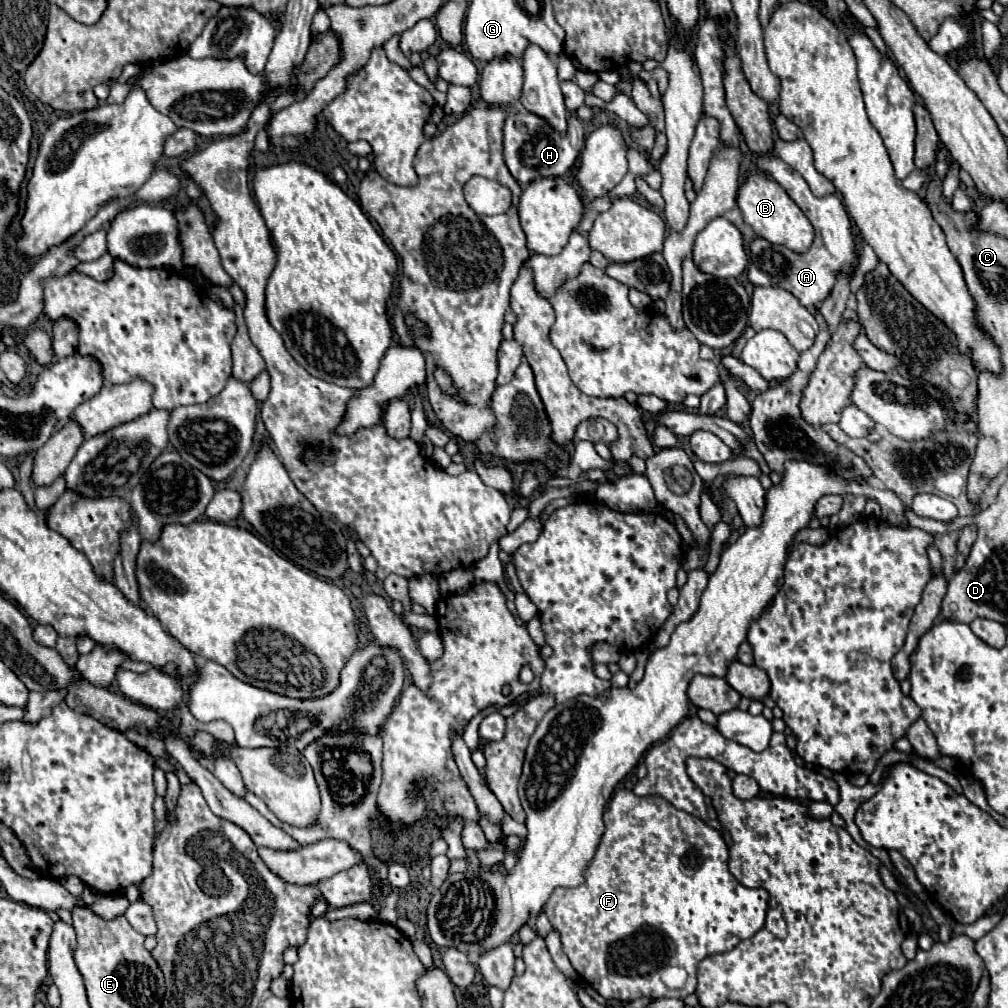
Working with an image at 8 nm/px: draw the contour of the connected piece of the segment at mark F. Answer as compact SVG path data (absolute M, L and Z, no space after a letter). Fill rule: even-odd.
M616 789L606 811L604 811L604 823L606 823L606 831L602 835L602 841L596 849L596 855L592 859L592 863L588 865L588 871L584 873L586 881L580 887L574 889L556 889L552 893L552 897L548 899L544 913L548 915L552 929L560 933L560 941L562 941L562 951L568 955L572 967L576 969L576 973L582 977L582 981L586 981L592 989L596 989L604 999L624 999L624 1001L632 1001L638 999L642 995L646 997L674 997L674 999L684 999L686 995L696 991L696 969L698 963L714 953L724 953L730 951L732 947L736 947L740 941L750 939L762 925L766 919L766 903L768 903L768 893L764 889L748 889L744 885L740 885L736 881L736 877L728 871L728 847L720 835L720 831L708 827L702 819L688 815L686 811L680 811L676 807L672 807L668 801L660 799L658 795L652 797L636 797L632 791L628 789ZM670 965L678 965L682 969L686 969L688 973L688 981L682 989L668 989L662 979L660 979L660 971L664 967Z

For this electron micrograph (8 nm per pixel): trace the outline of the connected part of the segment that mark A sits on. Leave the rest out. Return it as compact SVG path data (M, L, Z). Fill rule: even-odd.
M770 153L760 155L756 165L760 171L770 175L790 195L790 199L802 209L802 213L806 213L806 217L810 217L810 223L816 229L816 237L814 237L810 251L804 255L788 251L786 247L780 247L780 245L772 245L760 237L752 239L750 241L748 281L754 287L758 287L758 285L782 287L782 289L790 291L806 309L812 311L812 307L820 305L828 297L828 291L832 291L832 287L836 283L836 273L846 271L848 267L858 263L854 257L854 247L852 247L854 233L850 227L850 217L838 195L816 197L810 191L808 183L802 179L802 175L798 175L792 167L788 167L778 155L770 155Z

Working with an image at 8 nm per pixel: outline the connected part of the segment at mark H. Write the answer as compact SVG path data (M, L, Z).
M510 113L504 125L504 161L520 185L536 177L560 177L576 161L584 147L584 125L576 115L568 115L566 135L560 135L546 119L534 113Z

